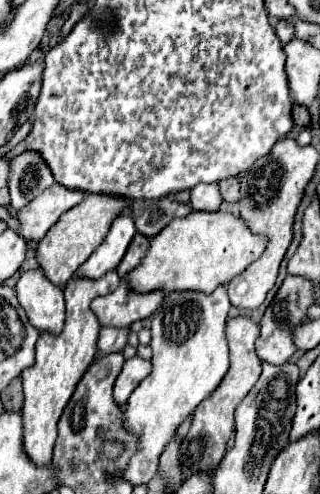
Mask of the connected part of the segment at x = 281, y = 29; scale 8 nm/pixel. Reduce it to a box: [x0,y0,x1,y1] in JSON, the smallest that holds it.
[276,19,294,45]

